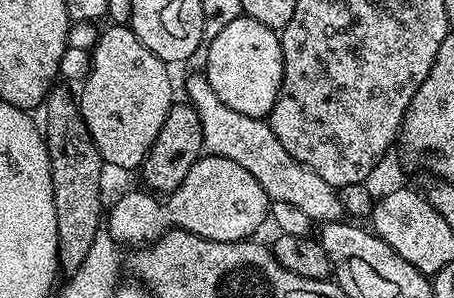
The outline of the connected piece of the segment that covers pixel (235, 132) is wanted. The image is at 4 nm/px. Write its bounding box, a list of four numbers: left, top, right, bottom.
[184,75,345,223]

